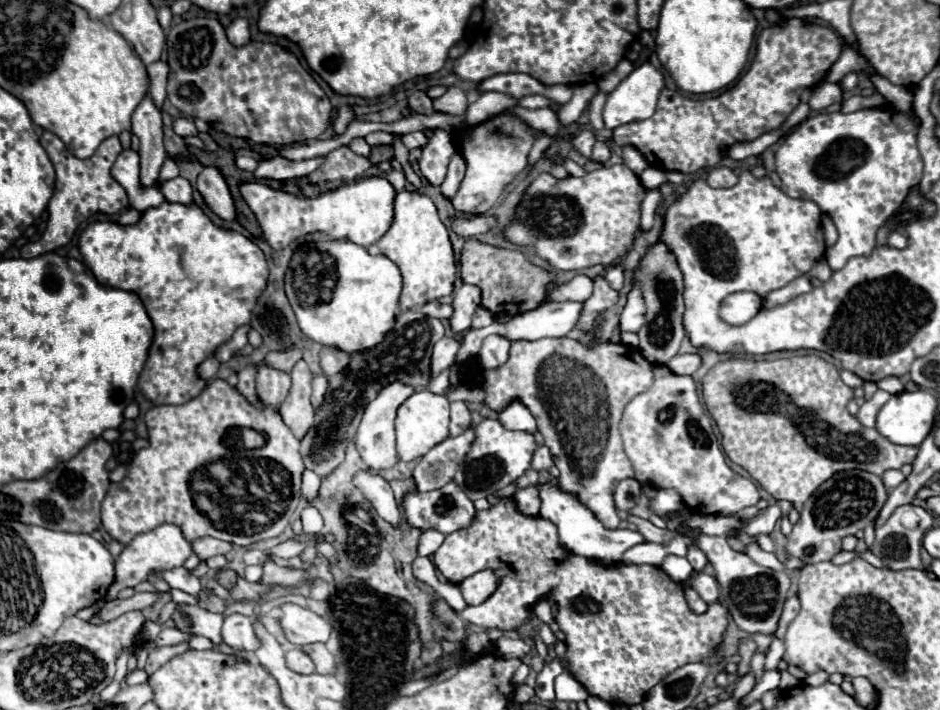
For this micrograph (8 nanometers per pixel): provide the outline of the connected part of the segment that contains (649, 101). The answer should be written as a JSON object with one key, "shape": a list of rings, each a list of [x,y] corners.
{"shape":[[[652,63],[638,65],[630,77],[626,77],[608,95],[602,113],[606,129],[616,129],[618,125],[648,119],[656,109],[662,89],[664,75]]]}

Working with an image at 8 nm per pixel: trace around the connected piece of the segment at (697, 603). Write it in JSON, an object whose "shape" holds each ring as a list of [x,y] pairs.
{"shape":[[[687,588],[684,591],[686,600],[688,601],[689,607],[697,614],[704,613],[708,606],[707,604],[699,597],[699,595],[691,588]]]}

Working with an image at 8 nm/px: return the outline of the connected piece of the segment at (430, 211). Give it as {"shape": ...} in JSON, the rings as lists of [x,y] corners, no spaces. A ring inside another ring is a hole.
{"shape":[[[400,191],[394,197],[394,221],[386,235],[368,247],[370,255],[386,255],[402,273],[404,287],[400,295],[400,309],[422,307],[452,293],[456,279],[456,263],[448,231],[438,219],[438,211],[430,197],[418,191]]]}

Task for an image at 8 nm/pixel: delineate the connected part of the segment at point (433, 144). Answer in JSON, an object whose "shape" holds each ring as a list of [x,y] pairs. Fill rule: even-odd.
{"shape":[[[436,129],[432,139],[426,147],[422,147],[422,157],[418,161],[422,177],[434,187],[442,185],[446,179],[446,169],[450,163],[450,157],[456,153],[456,147],[452,143],[452,135],[448,131]]]}

